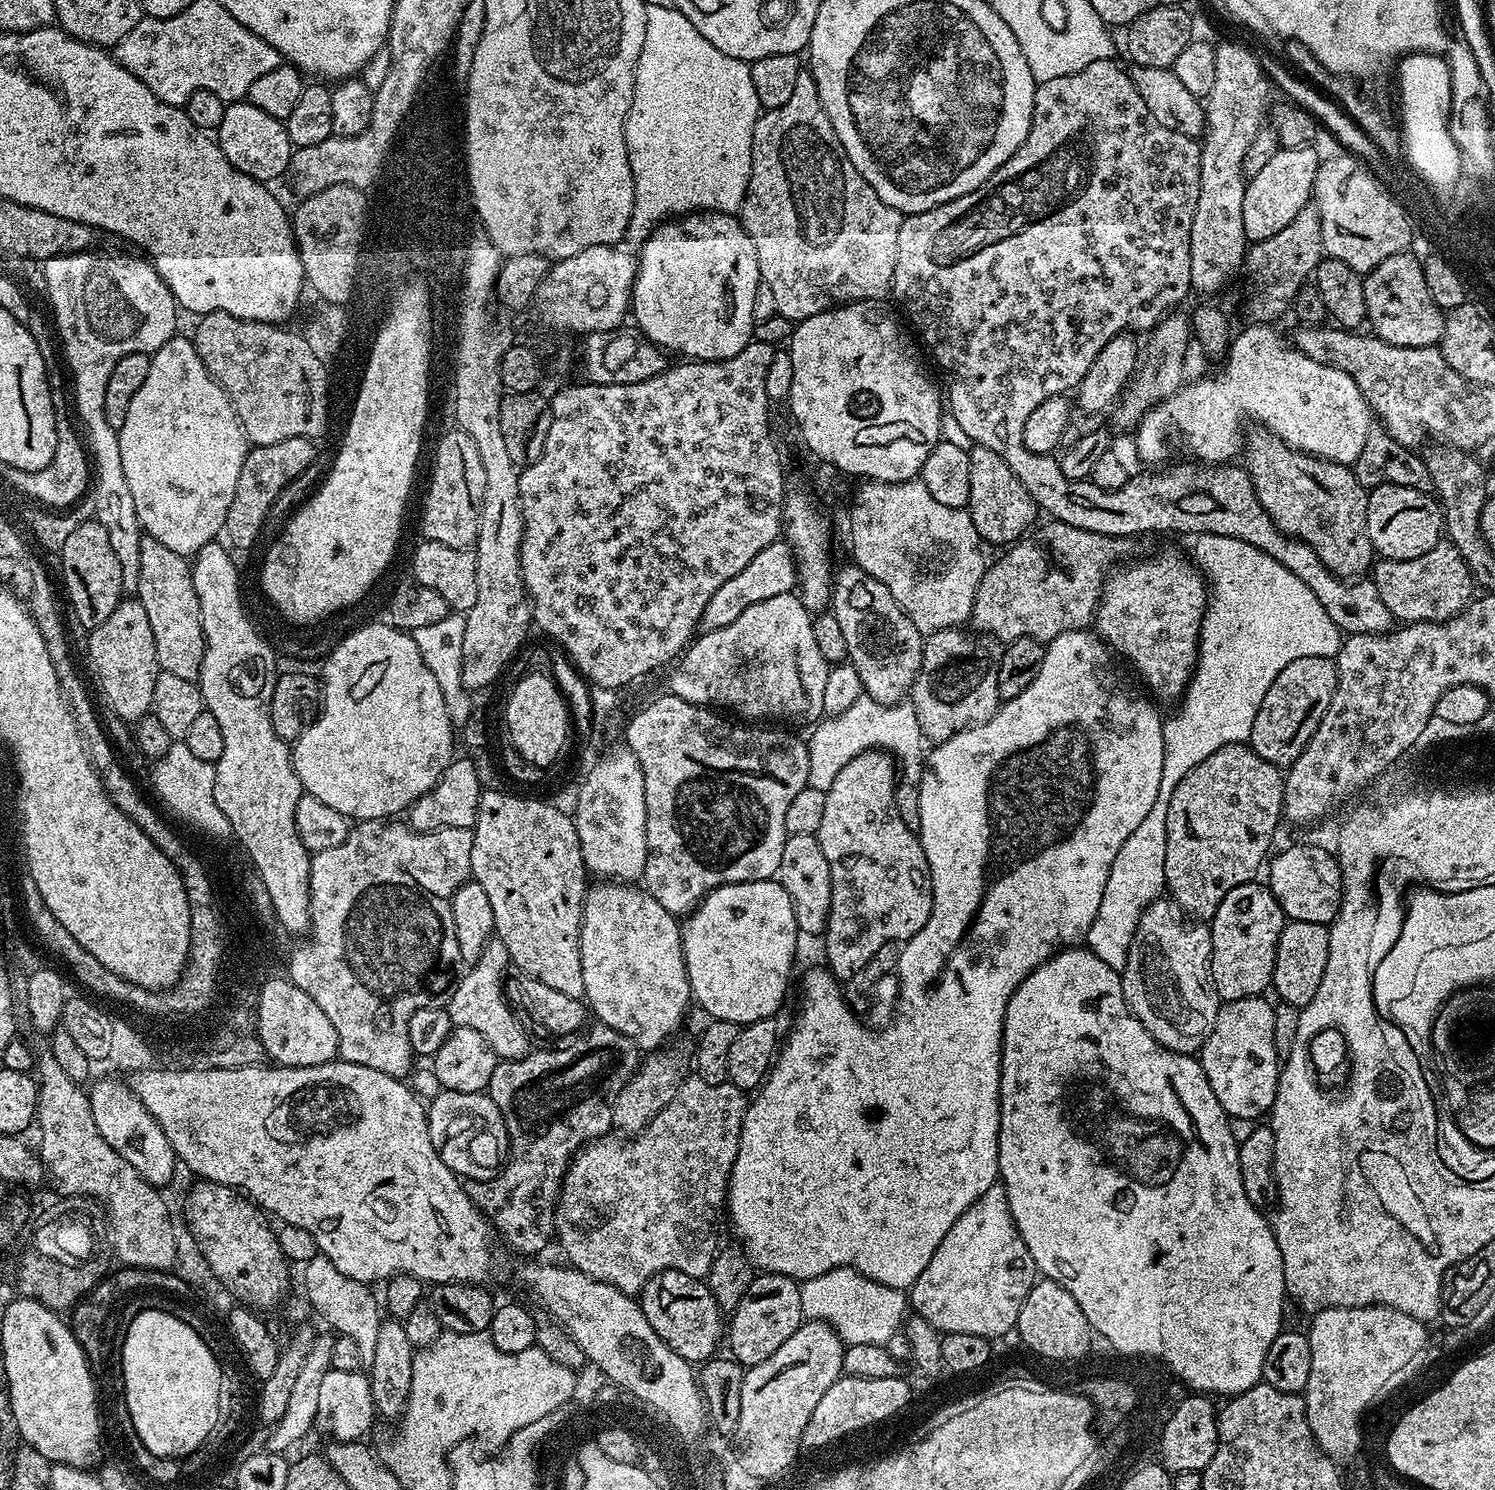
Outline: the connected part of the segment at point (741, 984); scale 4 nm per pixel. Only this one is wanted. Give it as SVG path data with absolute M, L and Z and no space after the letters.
M779 879L724 884L709 892L683 921L680 933L692 1000L700 1003L705 1017L741 1026L775 1017L788 992L788 979L796 960L796 936L794 906Z

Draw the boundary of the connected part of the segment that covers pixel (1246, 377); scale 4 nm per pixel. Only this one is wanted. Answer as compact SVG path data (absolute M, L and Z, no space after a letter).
M1248 326L1245 332L1238 331L1235 333L1234 339L1231 341L1231 348L1228 351L1227 359L1222 364L1224 369L1224 380L1220 376L1216 376L1213 380L1200 380L1197 384L1189 383L1187 386L1181 386L1176 393L1170 398L1161 400L1155 408L1149 408L1148 413L1145 414L1144 419L1140 421L1138 427L1135 429L1136 435L1136 452L1145 460L1146 463L1152 464L1148 466L1160 466L1164 459L1168 456L1168 439L1171 436L1177 436L1180 439L1180 444L1192 456L1197 456L1197 461L1203 462L1208 466L1221 466L1229 463L1233 459L1232 455L1239 453L1242 448L1241 441L1224 440L1224 408L1228 412L1237 412L1240 416L1253 416L1257 425L1263 425L1268 428L1274 435L1276 435L1282 443L1287 444L1288 447L1296 449L1299 452L1307 452L1312 456L1318 456L1324 460L1332 460L1334 463L1344 465L1351 465L1358 458L1358 454L1362 454L1362 445L1366 442L1366 434L1370 434L1370 430L1374 426L1374 417L1371 408L1369 408L1366 398L1362 394L1362 390L1358 390L1358 386L1354 382L1354 378L1350 378L1350 374L1346 374L1342 370L1338 370L1329 364L1322 362L1314 362L1314 358L1310 358L1305 352L1296 351L1295 347L1289 346L1284 340L1275 332L1275 327L1272 326Z

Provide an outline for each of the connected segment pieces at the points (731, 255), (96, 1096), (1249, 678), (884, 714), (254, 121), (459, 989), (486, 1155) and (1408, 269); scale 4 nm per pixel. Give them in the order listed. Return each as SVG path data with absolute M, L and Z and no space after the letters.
M690 212L657 224L639 245L630 316L636 319L639 335L661 350L681 352L692 362L734 358L753 339L754 294L761 282L758 250L735 215Z
M100 1080L88 1092L88 1101L94 1110L94 1123L98 1125L98 1134L110 1142L142 1178L157 1186L167 1186L174 1174L177 1162L176 1152L164 1133L164 1127L142 1106L142 1102L132 1093L131 1087L120 1080Z
M1214 536L1211 537L1210 544L1212 544L1212 548L1200 548L1197 550L1196 556L1194 555L1195 563L1210 581L1210 599L1205 614L1200 620L1200 654L1196 661L1196 670L1192 674L1192 681L1188 683L1188 689L1185 690L1182 703L1179 705L1179 707L1181 706L1180 713L1164 720L1164 757L1162 758L1162 782L1158 786L1158 798L1154 802L1154 806L1150 806L1150 814L1146 814L1146 818L1142 818L1142 826L1138 826L1138 830L1134 830L1134 834L1130 834L1130 838L1126 838L1126 842L1122 842L1122 850L1118 850L1118 858L1114 858L1114 866L1110 866L1110 878L1106 878L1106 890L1102 890L1102 902L1098 906L1098 914L1086 937L1088 951L1093 952L1098 958L1102 958L1102 962L1106 962L1106 966L1110 966L1119 973L1123 973L1128 961L1130 942L1134 942L1134 934L1142 914L1154 901L1161 899L1166 888L1164 883L1166 816L1170 806L1170 794L1174 794L1178 782L1182 782L1182 778L1186 778L1186 774L1190 770L1194 770L1194 766L1198 766L1198 762L1206 762L1206 758L1210 758L1210 754L1214 754L1214 750L1222 750L1222 746L1227 744L1242 744L1248 741L1250 730L1254 726L1254 714L1258 714L1258 706L1262 706L1262 698L1266 698L1266 690L1270 690L1270 682L1274 682L1274 678L1278 678L1278 674L1282 674L1282 670L1286 670L1286 666L1290 666L1290 662L1294 662L1294 658L1335 657L1336 653L1340 651L1342 643L1340 629L1332 621L1330 614L1326 614L1326 610L1322 610L1322 602L1318 602L1318 598L1314 598L1310 586L1306 586L1306 582L1302 582L1302 578L1294 578L1294 574L1290 574L1290 570L1286 570L1286 566L1282 566L1277 560L1270 558L1270 554L1266 554L1238 538Z
M862 695L853 702L847 710L838 716L823 717L812 729L811 736L807 739L809 766L807 770L807 780L809 787L827 791L834 778L838 776L838 770L846 766L851 758L860 753L871 750L881 750L892 755L898 763L900 780L914 787L919 787L921 779L926 771L926 758L924 755L924 739L921 734L921 727L918 726L918 718L909 701L903 700L892 705L878 703L868 695Z
M232 102L225 107L222 122L215 129L214 139L224 157L235 168L261 182L273 182L279 176L281 179L288 171L288 163L294 151L285 121L270 118L270 114L247 102Z
M490 939L482 950L482 954L467 969L464 977L455 981L454 987L447 997L446 1007L453 1025L458 1028L478 1030L482 1038L486 1038L486 1046L494 1050L501 1061L520 1060L530 1052L528 1036L520 1025L518 1017L512 1013L506 995L506 973L510 961L506 946L498 939Z
M440 1091L427 1105L430 1142L434 1142L442 1162L448 1169L464 1180L489 1180L500 1175L500 1169L509 1159L509 1142L503 1114L498 1106L484 1092Z
M1405 250L1386 258L1386 262L1374 266L1374 270L1364 276L1367 323L1372 324L1371 331L1388 344L1430 348L1440 343L1445 313L1430 298L1430 290L1426 290L1421 257L1410 253Z

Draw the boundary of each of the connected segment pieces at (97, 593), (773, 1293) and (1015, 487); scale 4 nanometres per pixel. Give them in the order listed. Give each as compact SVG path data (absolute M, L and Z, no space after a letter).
M95 518L82 522L66 538L58 559L60 572L64 575L64 588L68 591L68 600L72 603L72 612L77 622L84 630L102 626L102 622L114 614L114 606L120 604L125 591L122 566L118 566L118 558L110 547L110 534L106 534L106 526L102 526Z
M773 1272L757 1275L750 1282L746 1294L742 1294L742 1302L730 1314L726 1324L726 1348L730 1351L731 1359L744 1365L745 1369L752 1368L758 1362L766 1362L794 1330L798 1330L805 1319L800 1297L800 1284L789 1276L779 1276Z
M978 444L972 448L968 457L970 458L968 508L977 534L981 541L989 540L992 544L1011 546L1017 543L1027 533L1024 531L1037 523L1038 509L1034 498L1030 498L1026 486L1018 482L1018 474L1014 474L1014 470L1010 470L1010 466L1006 466L1006 462L1002 462L1002 458L994 454L994 450Z

